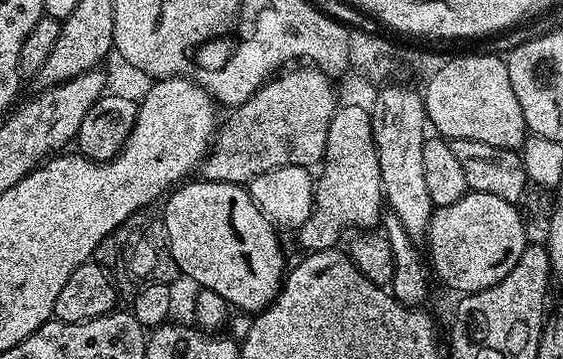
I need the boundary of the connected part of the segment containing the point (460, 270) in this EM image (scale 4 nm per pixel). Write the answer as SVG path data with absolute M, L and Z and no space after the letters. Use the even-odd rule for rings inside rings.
M467 190L460 201L437 208L428 232L428 259L433 274L438 274L457 293L483 291L504 281L516 269L516 261L520 261L528 246L526 227L518 210L515 204L492 197L492 193L472 190Z

